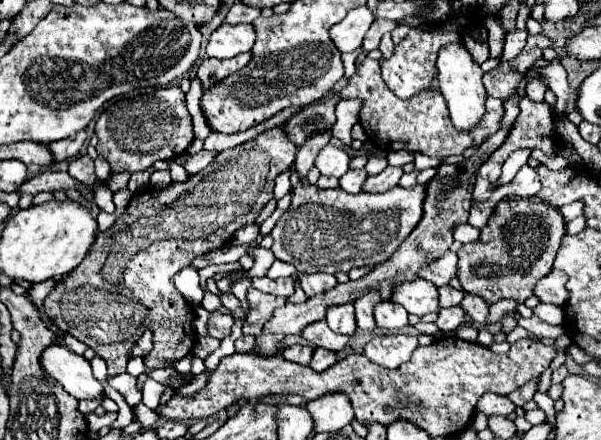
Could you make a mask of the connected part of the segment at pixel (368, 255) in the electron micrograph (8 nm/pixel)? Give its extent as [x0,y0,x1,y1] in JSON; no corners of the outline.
[271,185,425,273]

